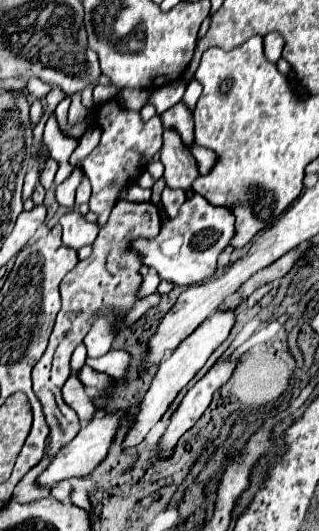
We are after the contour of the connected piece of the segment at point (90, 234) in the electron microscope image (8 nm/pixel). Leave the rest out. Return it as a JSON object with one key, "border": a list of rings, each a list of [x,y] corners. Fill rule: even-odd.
{"border":[[[77,209],[65,213],[59,223],[63,227],[63,243],[71,249],[81,249],[83,245],[91,245],[99,233],[97,223],[84,219]]]}

